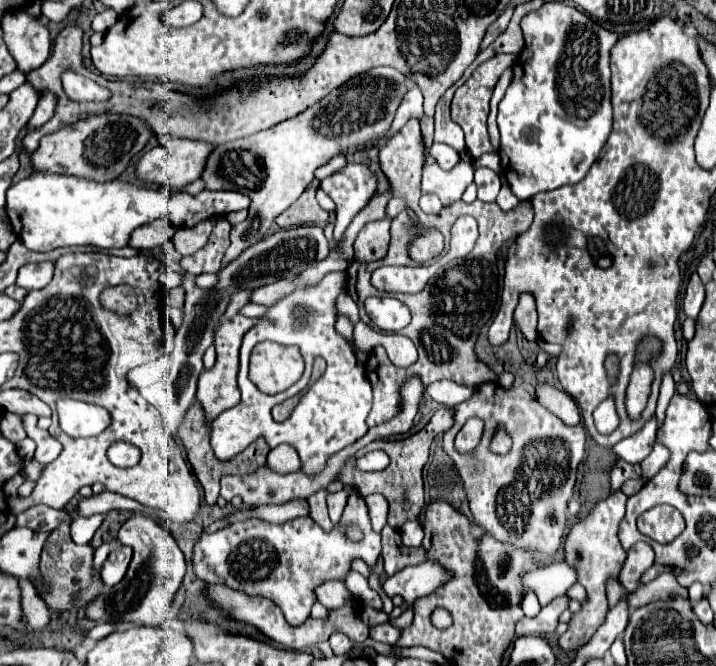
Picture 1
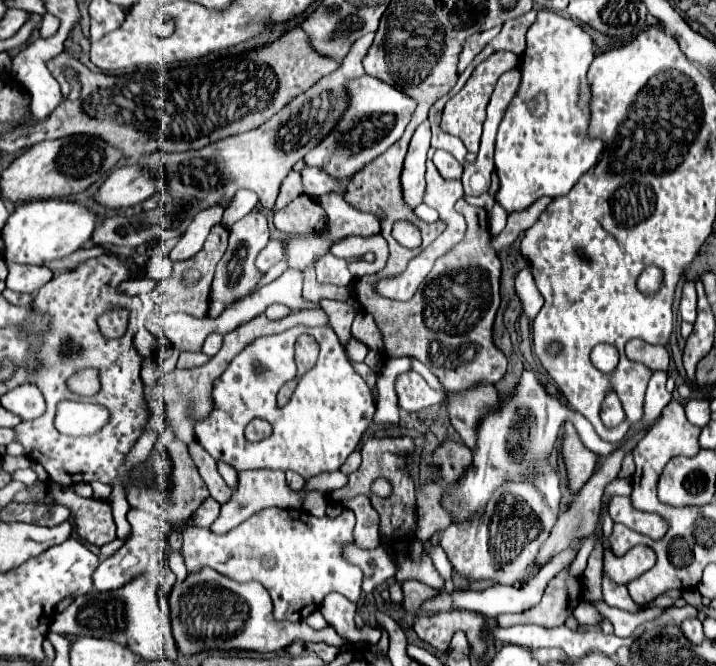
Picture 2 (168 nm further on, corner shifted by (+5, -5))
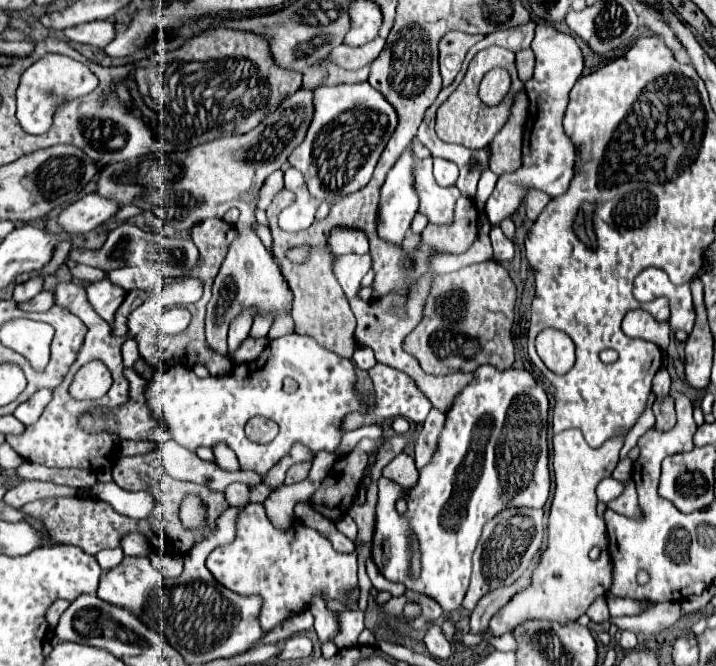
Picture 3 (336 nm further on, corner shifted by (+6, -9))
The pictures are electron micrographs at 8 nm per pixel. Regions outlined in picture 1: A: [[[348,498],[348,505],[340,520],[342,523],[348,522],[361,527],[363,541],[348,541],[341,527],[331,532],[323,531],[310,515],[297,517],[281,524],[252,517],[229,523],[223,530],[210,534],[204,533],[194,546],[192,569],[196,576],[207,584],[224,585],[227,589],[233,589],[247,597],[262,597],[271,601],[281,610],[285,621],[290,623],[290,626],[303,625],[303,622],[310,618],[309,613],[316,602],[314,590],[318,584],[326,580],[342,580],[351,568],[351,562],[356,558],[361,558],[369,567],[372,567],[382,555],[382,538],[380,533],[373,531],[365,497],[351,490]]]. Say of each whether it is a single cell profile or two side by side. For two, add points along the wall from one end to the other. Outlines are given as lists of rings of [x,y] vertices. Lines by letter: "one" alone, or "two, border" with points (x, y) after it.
A: one

